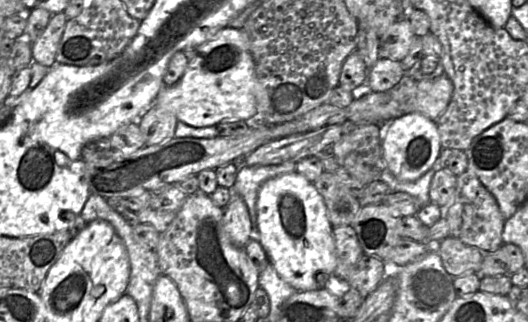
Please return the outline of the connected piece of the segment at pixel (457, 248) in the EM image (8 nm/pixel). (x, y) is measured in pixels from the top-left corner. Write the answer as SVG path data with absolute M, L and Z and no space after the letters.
M448 236L439 243L439 255L445 270L452 277L458 277L468 273L477 274L485 254L454 236Z

